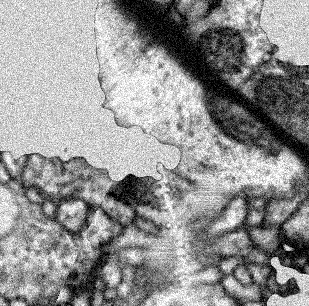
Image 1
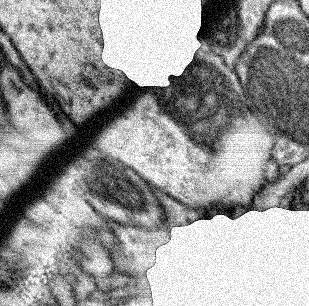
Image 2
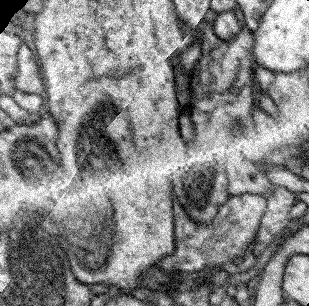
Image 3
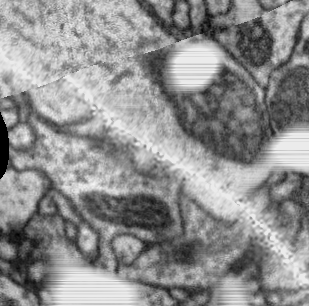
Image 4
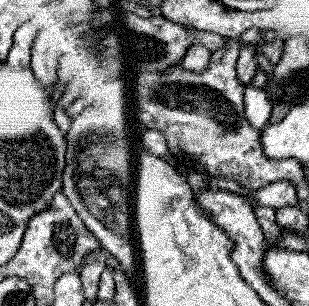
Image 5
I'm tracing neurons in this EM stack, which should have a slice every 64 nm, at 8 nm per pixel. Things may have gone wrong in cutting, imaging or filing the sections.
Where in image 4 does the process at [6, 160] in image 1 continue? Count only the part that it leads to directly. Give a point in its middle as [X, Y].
[22, 137]

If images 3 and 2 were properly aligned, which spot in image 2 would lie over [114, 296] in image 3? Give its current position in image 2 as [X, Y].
[263, 182]

